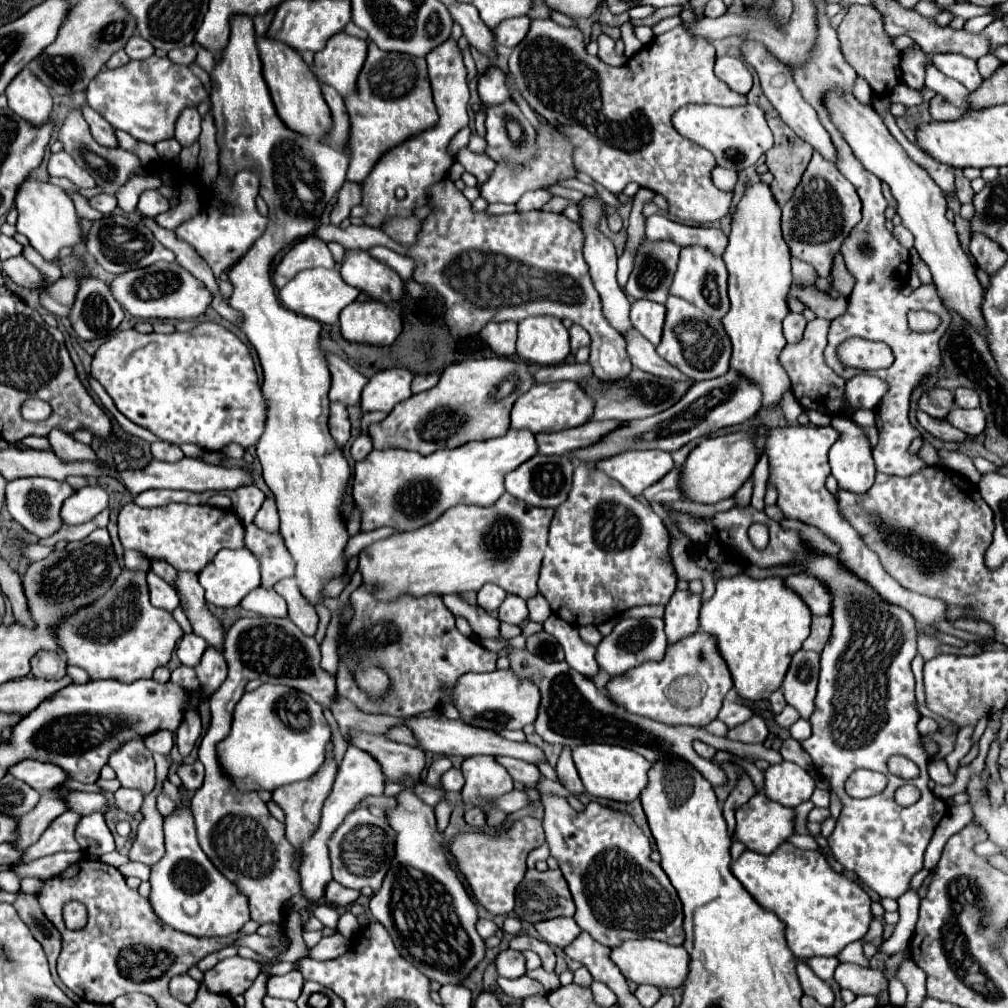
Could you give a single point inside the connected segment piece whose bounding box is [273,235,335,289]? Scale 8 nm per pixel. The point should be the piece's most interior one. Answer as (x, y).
(310, 252)

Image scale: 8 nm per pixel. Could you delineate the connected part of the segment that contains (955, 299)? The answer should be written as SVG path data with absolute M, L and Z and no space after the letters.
M827 93L825 105L831 113L833 123L839 127L845 141L853 149L855 157L871 173L875 173L881 181L885 181L891 187L891 193L897 199L897 213L901 215L903 225L913 233L915 249L931 269L933 283L937 287L941 301L949 309L957 311L963 319L971 321L985 335L985 323L981 317L983 287L975 277L975 269L971 265L969 255L965 255L965 251L959 245L955 225L945 217L947 201L941 187L929 177L929 173L921 165L909 159L905 149L895 141L895 137L883 123L881 115L871 105L861 105L851 93Z

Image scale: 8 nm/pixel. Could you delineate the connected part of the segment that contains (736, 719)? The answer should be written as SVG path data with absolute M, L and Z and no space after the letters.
M723 701L723 707L717 715L717 719L721 719L729 729L739 725L739 723L745 723L753 713L745 707L745 705L739 705L739 703L731 703L731 701Z

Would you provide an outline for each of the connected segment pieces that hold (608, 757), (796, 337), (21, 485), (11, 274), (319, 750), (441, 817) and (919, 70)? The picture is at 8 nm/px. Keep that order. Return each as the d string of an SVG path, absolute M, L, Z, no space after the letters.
M579 745L571 749L573 763L579 771L579 777L589 795L599 799L611 799L621 803L631 803L639 799L643 789L647 787L647 771L653 767L645 757L635 751L615 747L615 745Z
M788 314L782 322L783 335L787 339L787 343L801 341L805 325L807 325L807 321L802 314Z
M25 477L25 479L9 481L7 489L5 489L7 509L9 509L11 517L37 537L49 537L63 525L61 517L59 517L59 509L71 493L73 493L73 489L69 487L69 483L61 483L55 479L39 479L39 477Z
M11 257L9 261L3 261L3 273L21 287L41 289L45 285L43 275L25 257Z
M263 683L237 703L231 733L219 743L217 757L239 789L273 793L277 787L309 779L325 761L329 737L329 723L315 699L287 685Z
M446 801L440 802L435 807L437 827L440 832L443 832L448 826L451 814L452 814L452 809Z
M919 47L903 51L901 71L903 71L903 83L907 87L911 87L911 89L923 89L925 63L927 63L927 55Z

